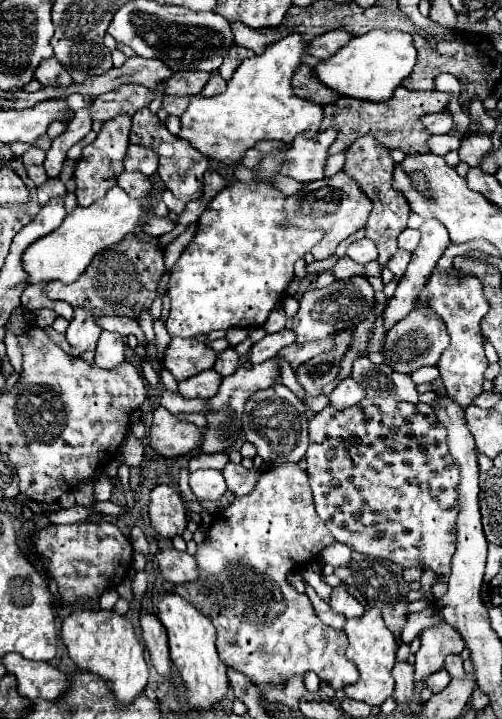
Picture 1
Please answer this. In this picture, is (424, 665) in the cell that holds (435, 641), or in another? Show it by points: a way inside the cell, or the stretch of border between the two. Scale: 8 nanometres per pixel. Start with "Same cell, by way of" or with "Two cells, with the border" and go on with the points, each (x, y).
Same cell, by way of (422, 663)

